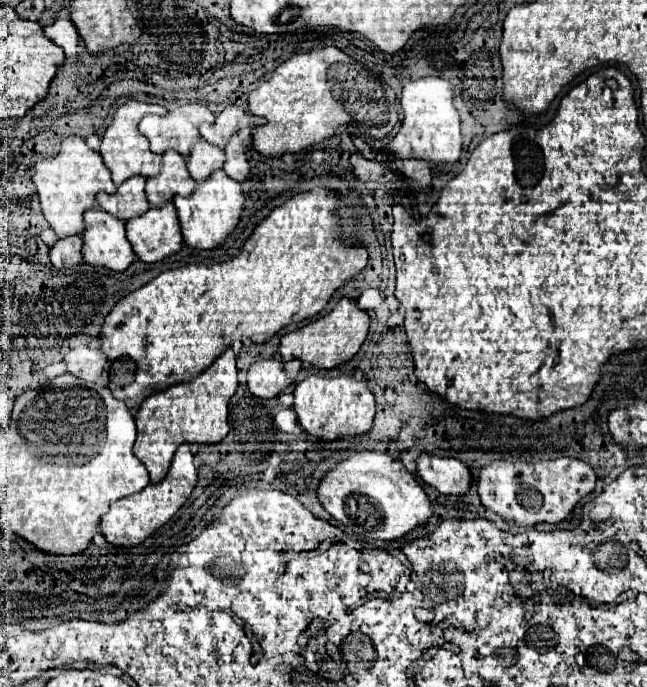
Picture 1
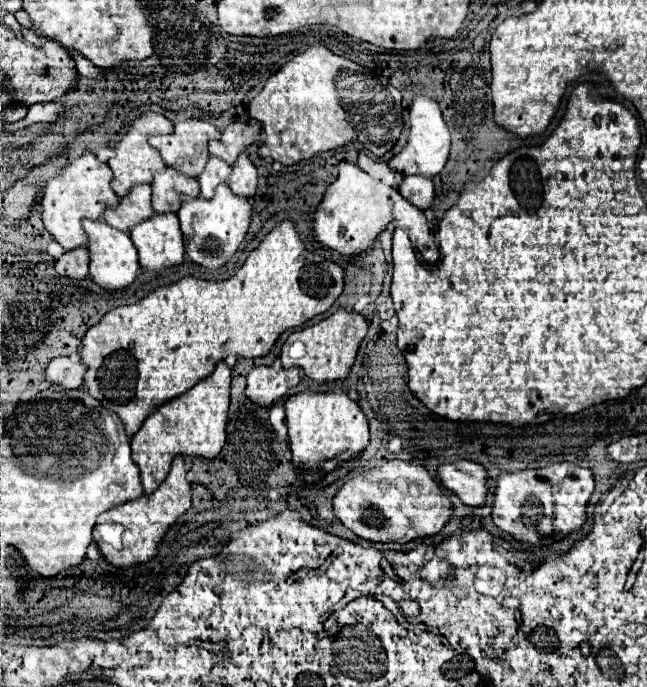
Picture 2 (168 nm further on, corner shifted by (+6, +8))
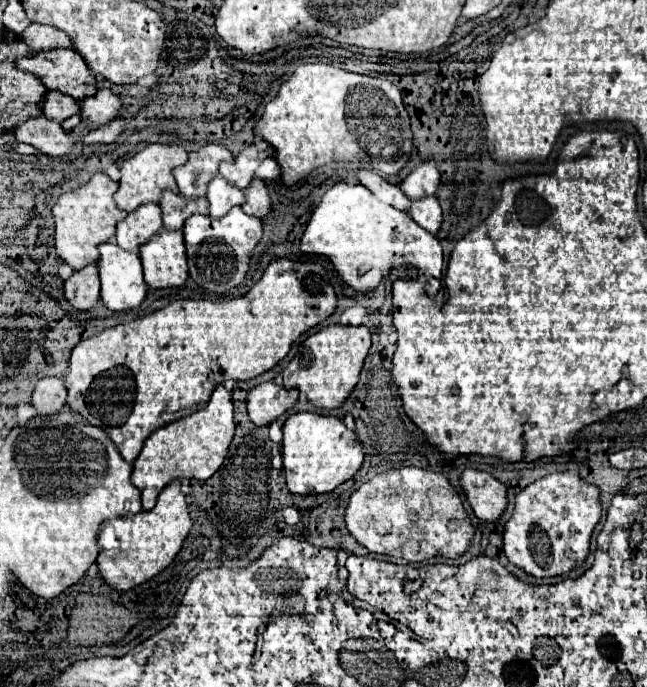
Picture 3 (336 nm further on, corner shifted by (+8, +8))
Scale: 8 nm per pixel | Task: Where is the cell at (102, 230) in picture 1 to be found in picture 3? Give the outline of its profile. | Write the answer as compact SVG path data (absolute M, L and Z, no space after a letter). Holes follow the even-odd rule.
M100 244L100 282L102 302L112 312L138 308L146 298L146 282L138 254L126 252L116 244Z

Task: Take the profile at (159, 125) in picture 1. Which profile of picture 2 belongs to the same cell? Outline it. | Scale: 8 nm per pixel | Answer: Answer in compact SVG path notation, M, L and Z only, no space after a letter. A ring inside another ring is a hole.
M184 118L174 124L172 134L150 136L150 146L154 146L164 162L186 176L196 178L208 160L208 142L220 138L220 132L204 118Z

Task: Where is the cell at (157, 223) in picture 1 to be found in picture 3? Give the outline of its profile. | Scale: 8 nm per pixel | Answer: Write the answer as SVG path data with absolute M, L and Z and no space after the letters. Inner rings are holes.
M160 230L140 248L144 280L150 288L178 288L188 278L184 236L180 230Z

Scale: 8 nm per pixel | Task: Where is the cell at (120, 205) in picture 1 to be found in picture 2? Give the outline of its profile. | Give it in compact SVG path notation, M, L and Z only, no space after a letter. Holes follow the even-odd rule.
M140 184L134 186L116 208L104 210L104 220L122 232L130 232L134 224L150 218L152 214L154 210L150 206L150 184Z

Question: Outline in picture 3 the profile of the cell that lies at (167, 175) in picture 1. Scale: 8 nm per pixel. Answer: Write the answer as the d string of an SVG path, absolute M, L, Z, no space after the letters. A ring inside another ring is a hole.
M170 190L164 192L162 202L162 218L164 218L164 226L166 230L182 230L186 218L190 218L190 214L208 214L208 200L206 198L198 198L198 200L188 200L180 194L174 194Z

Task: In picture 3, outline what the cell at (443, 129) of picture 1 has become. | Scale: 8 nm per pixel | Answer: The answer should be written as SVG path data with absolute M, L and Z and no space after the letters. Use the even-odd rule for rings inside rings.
M432 160L422 162L418 170L414 170L402 184L402 192L414 200L414 198L426 198L426 196L434 196L436 188L440 184L440 172L436 168L436 164Z

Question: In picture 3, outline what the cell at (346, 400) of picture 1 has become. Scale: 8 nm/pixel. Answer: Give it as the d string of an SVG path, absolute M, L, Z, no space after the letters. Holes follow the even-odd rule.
M312 412L292 414L284 426L282 458L286 486L292 494L326 494L350 480L362 466L364 452L352 430L334 416L320 416Z

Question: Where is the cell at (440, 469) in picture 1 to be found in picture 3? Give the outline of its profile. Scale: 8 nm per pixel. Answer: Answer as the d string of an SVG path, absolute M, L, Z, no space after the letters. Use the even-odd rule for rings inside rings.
M464 470L460 480L466 498L480 520L496 522L508 504L508 488L488 472Z

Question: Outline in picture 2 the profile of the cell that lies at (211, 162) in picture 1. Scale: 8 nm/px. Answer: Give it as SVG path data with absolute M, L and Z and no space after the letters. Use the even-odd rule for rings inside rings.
M210 156L206 162L206 168L204 168L204 174L200 174L200 178L198 178L200 188L202 188L202 196L212 198L214 188L222 182L228 182L228 176L230 176L230 166L222 158Z

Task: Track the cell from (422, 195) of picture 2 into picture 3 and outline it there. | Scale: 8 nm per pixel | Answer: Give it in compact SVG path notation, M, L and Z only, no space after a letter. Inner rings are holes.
M430 196L430 198L424 198L424 200L414 200L408 214L426 232L430 232L434 236L440 232L440 226L442 226L442 210L440 210L440 204L438 204L436 196Z

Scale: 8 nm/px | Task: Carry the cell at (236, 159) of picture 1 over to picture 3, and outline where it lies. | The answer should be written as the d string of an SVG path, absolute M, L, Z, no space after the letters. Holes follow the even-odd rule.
M256 178L252 180L252 184L248 186L248 196L246 196L246 204L242 206L242 210L248 216L256 216L256 218L266 218L270 214L270 196L268 196L268 188L266 184Z

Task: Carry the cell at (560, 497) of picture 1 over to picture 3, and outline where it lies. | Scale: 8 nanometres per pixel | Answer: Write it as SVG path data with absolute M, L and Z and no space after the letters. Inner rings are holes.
M578 472L548 474L516 494L516 508L504 528L508 562L536 578L562 576L580 566L590 554L590 538L602 516L600 490L584 482Z

